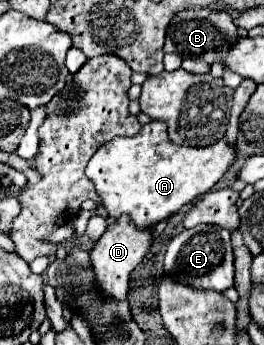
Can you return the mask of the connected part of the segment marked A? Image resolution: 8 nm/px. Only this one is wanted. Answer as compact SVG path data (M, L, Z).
M152 121L144 125L140 133L134 137L116 137L108 145L102 145L88 161L86 177L94 183L96 193L100 195L102 207L106 209L110 221L116 221L122 215L126 215L136 227L150 229L156 223L166 221L168 217L186 209L198 195L208 193L212 185L220 181L220 177L226 173L226 169L232 165L234 159L236 159L234 147L230 147L224 139L210 147L180 147L168 139L166 125L162 121Z

